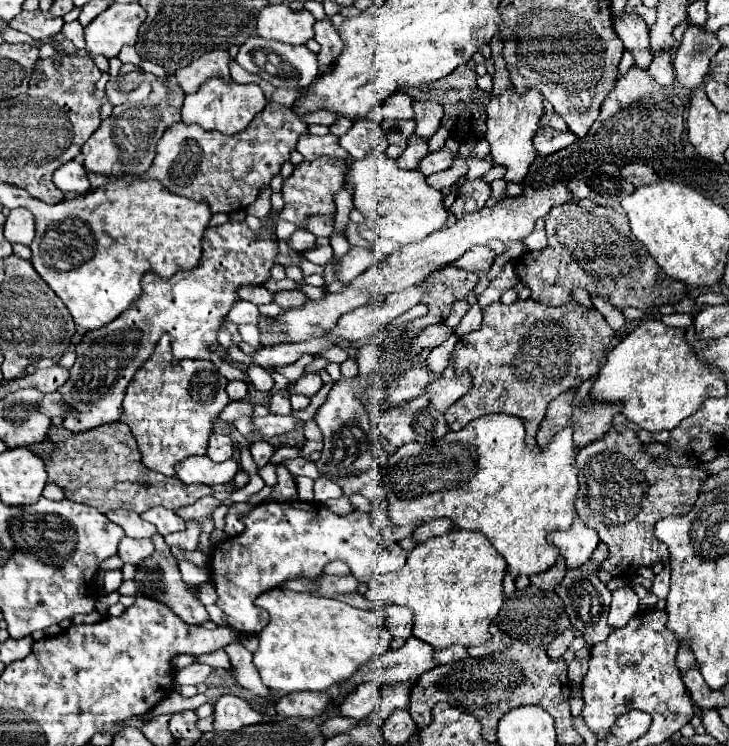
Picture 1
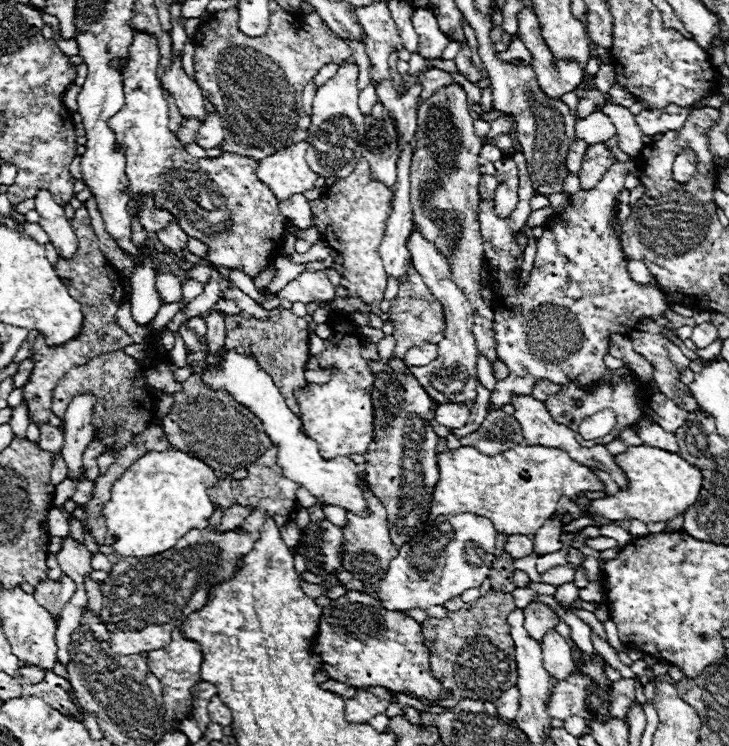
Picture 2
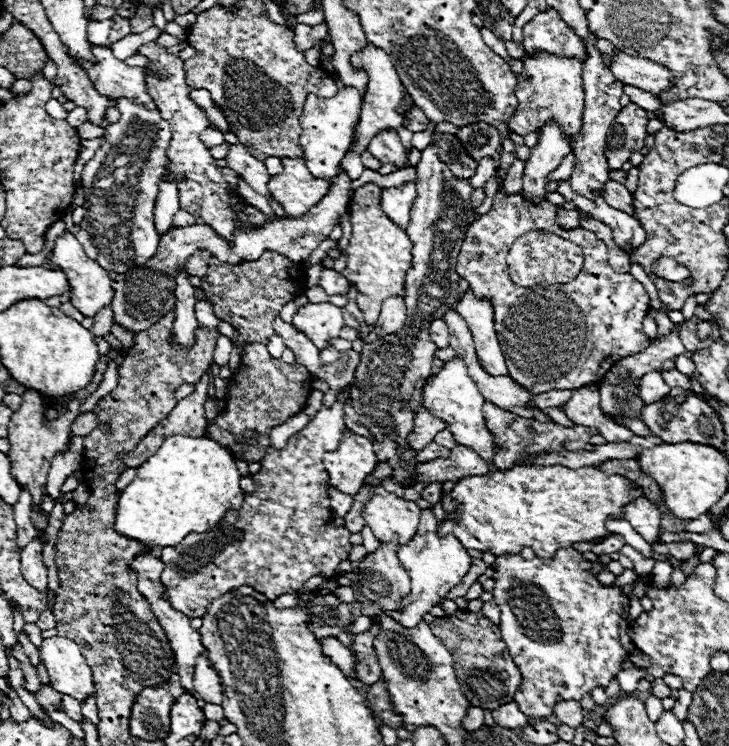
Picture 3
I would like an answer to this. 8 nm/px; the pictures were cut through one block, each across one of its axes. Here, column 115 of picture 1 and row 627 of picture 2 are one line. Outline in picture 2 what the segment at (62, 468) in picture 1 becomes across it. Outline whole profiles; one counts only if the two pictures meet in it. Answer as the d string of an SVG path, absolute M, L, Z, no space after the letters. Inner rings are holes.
M490 590L486 596L470 602L468 608L450 612L446 618L426 618L422 622L424 644L430 648L432 674L442 682L438 706L452 708L464 698L494 702L504 690L516 686L516 650L508 632L510 612L514 612L512 594Z

